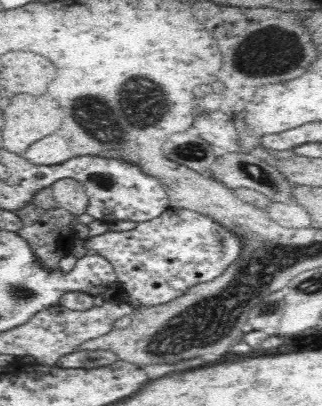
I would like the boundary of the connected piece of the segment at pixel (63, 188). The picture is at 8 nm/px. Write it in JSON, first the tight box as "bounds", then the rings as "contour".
{"bounds":[51,178,90,220],"contour":[[[71,178],[58,179],[51,189],[58,206],[81,220],[87,220],[90,200],[81,182]]]}

